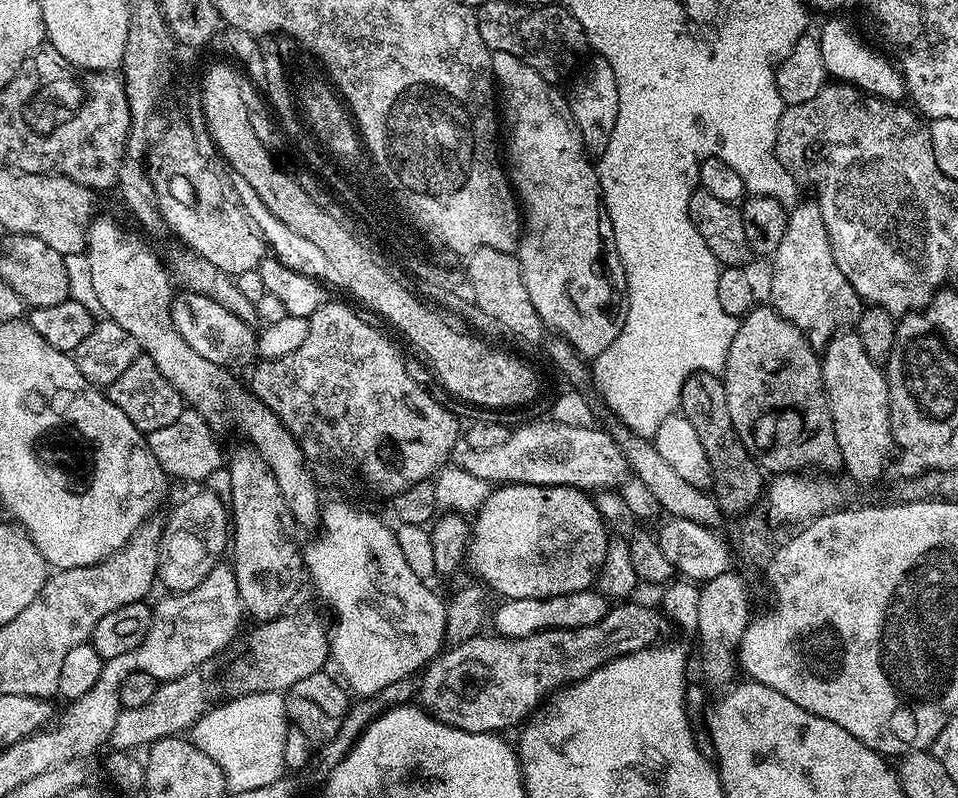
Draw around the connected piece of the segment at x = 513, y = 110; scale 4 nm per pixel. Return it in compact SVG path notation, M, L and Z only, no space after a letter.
M496 53L492 54L492 78L495 84L495 87L498 89L498 100L502 105L502 124L508 127L508 160L506 156L506 171L508 174L508 179L512 186L512 191L516 193L517 201L522 209L522 231L520 234L520 247L518 249L518 259L520 261L520 269L522 270L522 278L526 282L526 290L530 294L530 302L534 302L534 310L540 317L542 318L542 322L549 329L552 328L557 337L563 338L568 347L572 349L573 352L576 353L577 356L581 358L594 358L598 354L602 354L608 349L610 346L610 342L614 342L614 338L618 338L618 334L622 330L622 326L624 325L624 319L626 318L626 314L628 313L628 287L626 286L626 274L624 273L624 267L622 266L622 262L618 258L618 250L616 249L616 243L614 242L614 234L612 233L612 223L602 215L602 193L600 191L600 173L598 171L597 165L593 163L590 159L588 152L584 149L584 143L582 142L582 134L578 130L578 126L576 125L575 119L571 114L571 106L569 104L569 97L565 95L563 92L560 93L560 88L557 85L552 84L549 81L546 81L542 74L538 74L538 72L532 69L530 66L526 65L526 63L519 61L518 58L514 58L511 54L504 53Z

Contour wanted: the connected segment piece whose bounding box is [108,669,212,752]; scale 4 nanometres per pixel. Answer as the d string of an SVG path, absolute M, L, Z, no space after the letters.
M196 669L177 679L159 683L154 698L145 706L121 709L118 718L115 720L114 730L111 731L109 736L109 747L118 752L128 752L136 750L134 748L138 746L145 747L156 740L161 740L163 737L181 735L189 731L193 724L199 723L201 717L207 712L211 703L209 701L211 692L210 676L203 669Z

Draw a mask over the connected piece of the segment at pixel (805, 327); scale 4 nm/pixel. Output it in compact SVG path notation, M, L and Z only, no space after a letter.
M805 199L789 211L786 234L782 234L782 242L778 242L778 250L770 257L770 264L771 307L782 314L786 322L796 326L813 348L823 350L833 336L855 325L862 311L862 301L854 286L846 282L846 274L838 270L838 262L834 262L826 222L822 222L822 210L818 210L815 199Z

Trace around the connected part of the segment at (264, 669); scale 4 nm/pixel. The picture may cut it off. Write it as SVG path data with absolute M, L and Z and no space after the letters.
M304 608L295 615L287 612L273 620L261 623L250 636L248 658L238 658L231 664L226 678L226 693L239 698L251 693L285 693L295 682L323 671L331 655L331 641L323 620L310 609Z

